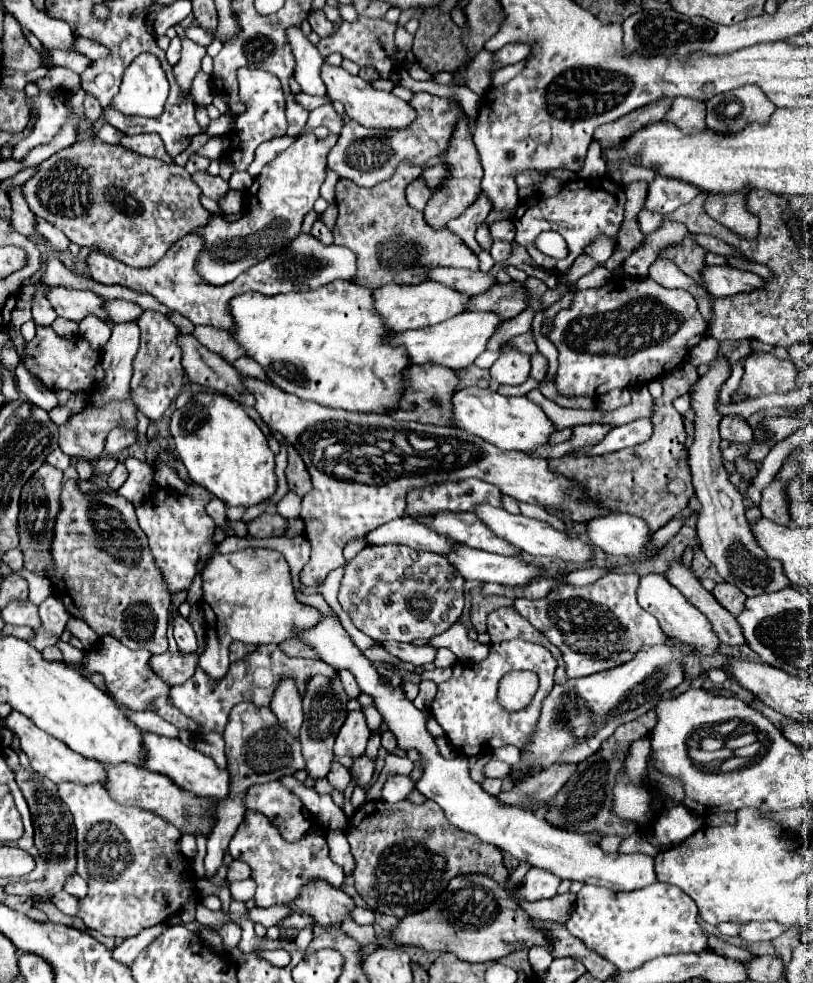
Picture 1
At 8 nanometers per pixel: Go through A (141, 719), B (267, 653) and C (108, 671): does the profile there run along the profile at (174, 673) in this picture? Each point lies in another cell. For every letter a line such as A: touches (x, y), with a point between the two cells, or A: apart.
A: apart
B: touches (187, 679)
C: touches (155, 673)

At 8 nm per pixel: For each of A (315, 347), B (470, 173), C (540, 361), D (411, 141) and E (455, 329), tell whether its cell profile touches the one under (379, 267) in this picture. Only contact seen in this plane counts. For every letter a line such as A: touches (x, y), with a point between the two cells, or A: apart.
A: touches (362, 285)
B: touches (429, 224)
C: apart
D: touches (382, 180)
E: apart

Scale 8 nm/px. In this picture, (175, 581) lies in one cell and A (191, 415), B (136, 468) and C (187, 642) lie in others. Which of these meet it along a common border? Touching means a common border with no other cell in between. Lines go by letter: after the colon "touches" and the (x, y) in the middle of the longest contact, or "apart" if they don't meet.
A: touches (202, 487)
B: touches (143, 501)
C: apart

